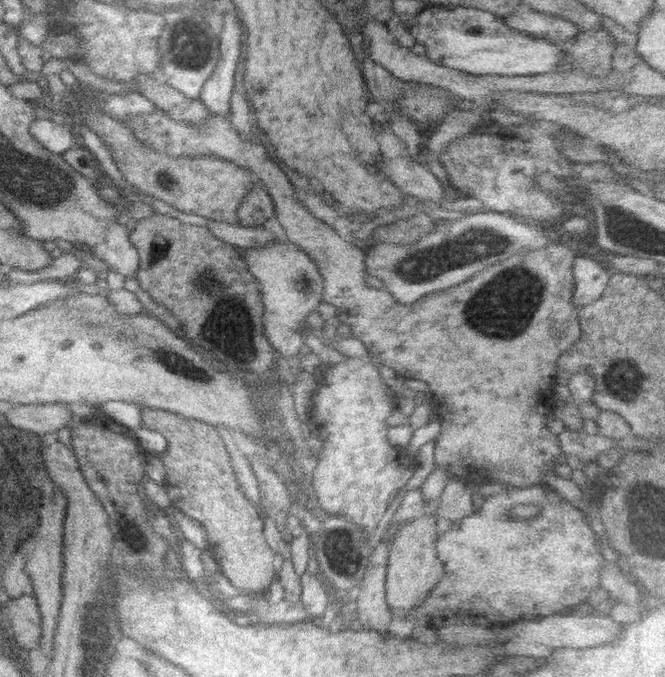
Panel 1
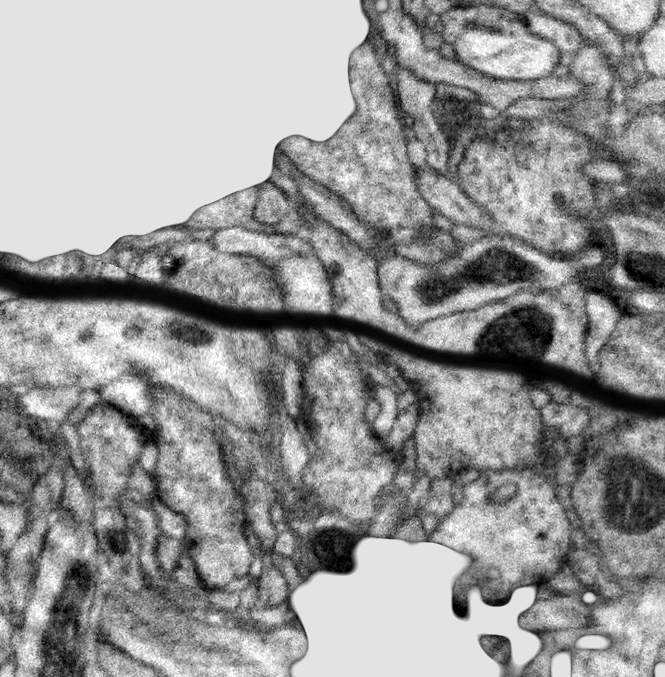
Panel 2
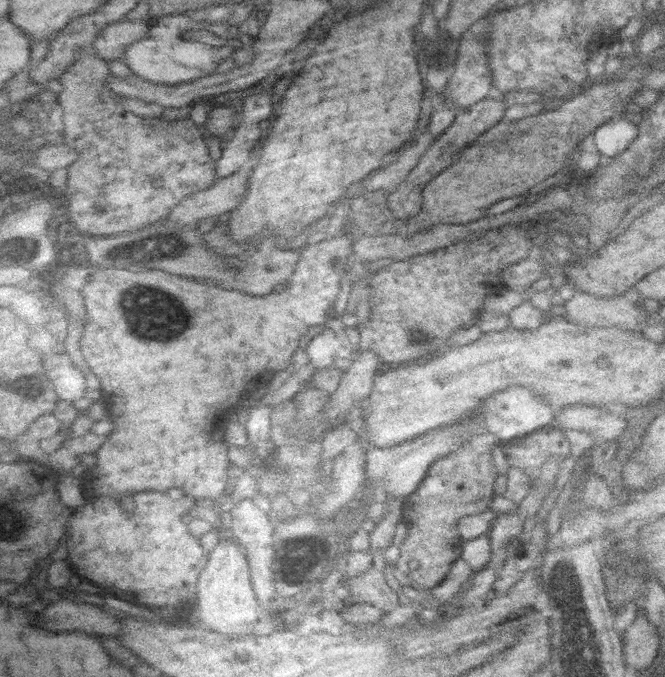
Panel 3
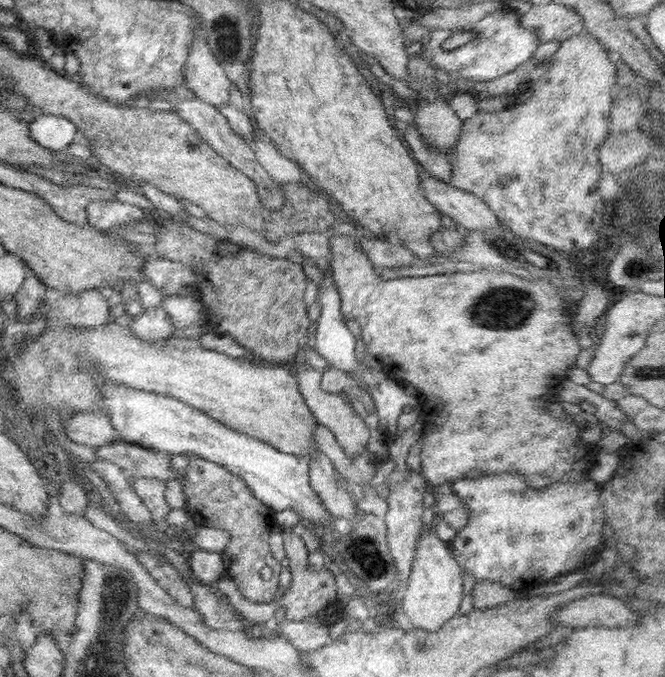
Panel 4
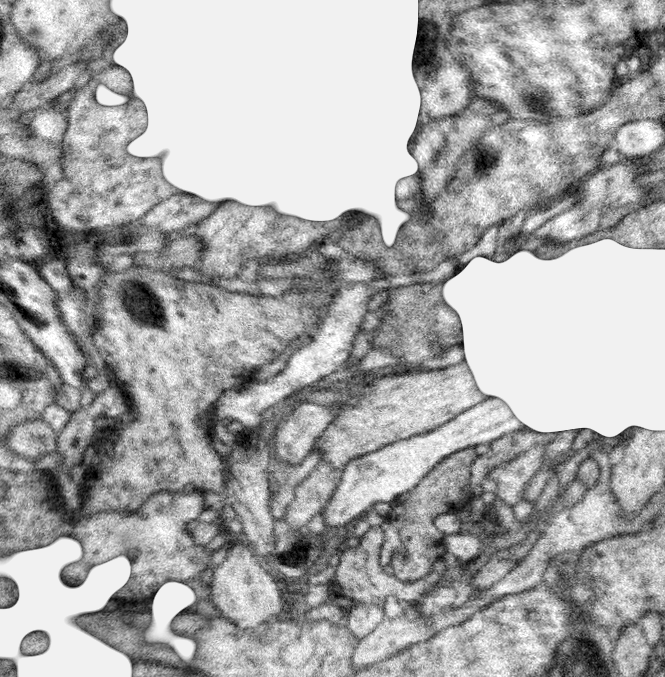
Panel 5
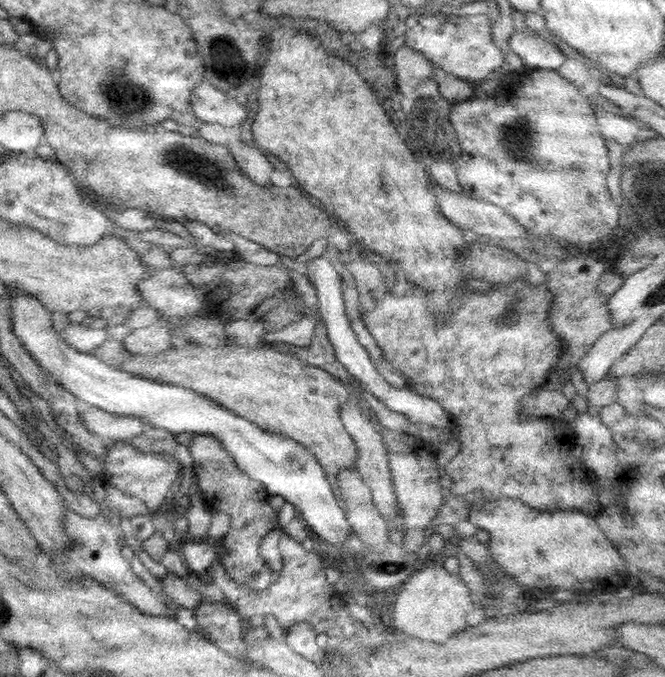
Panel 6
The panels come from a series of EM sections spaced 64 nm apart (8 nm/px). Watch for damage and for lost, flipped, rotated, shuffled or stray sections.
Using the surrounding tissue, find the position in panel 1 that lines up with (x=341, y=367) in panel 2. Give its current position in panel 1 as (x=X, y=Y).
(x=358, y=386)

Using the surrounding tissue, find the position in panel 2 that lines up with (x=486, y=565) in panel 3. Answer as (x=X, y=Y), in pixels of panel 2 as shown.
(x=159, y=564)

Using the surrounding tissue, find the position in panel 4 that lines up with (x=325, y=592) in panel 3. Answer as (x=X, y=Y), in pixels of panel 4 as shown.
(x=345, y=591)

